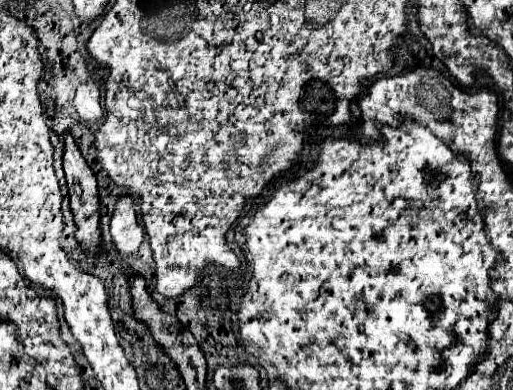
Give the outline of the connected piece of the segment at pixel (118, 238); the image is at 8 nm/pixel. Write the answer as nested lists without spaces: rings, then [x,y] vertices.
[[[133,195],[117,197],[109,227],[111,227],[113,243],[115,243],[119,253],[123,253],[123,255],[137,253],[137,249],[143,241],[143,229],[137,223],[137,211],[135,211]]]

